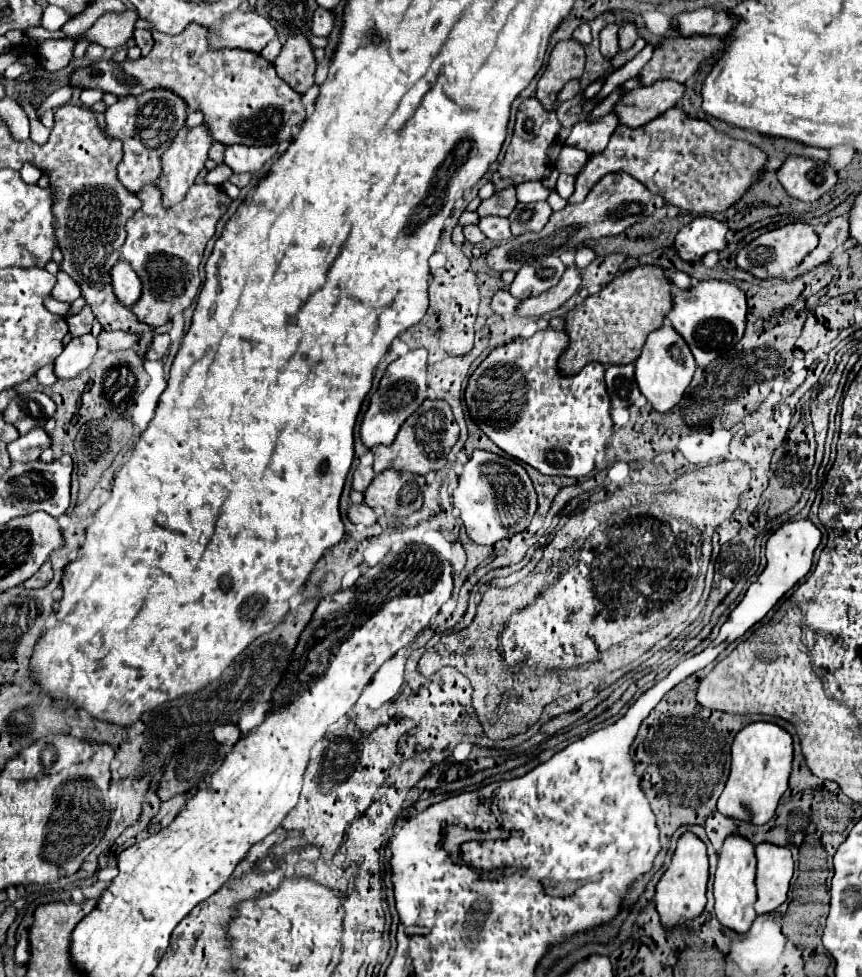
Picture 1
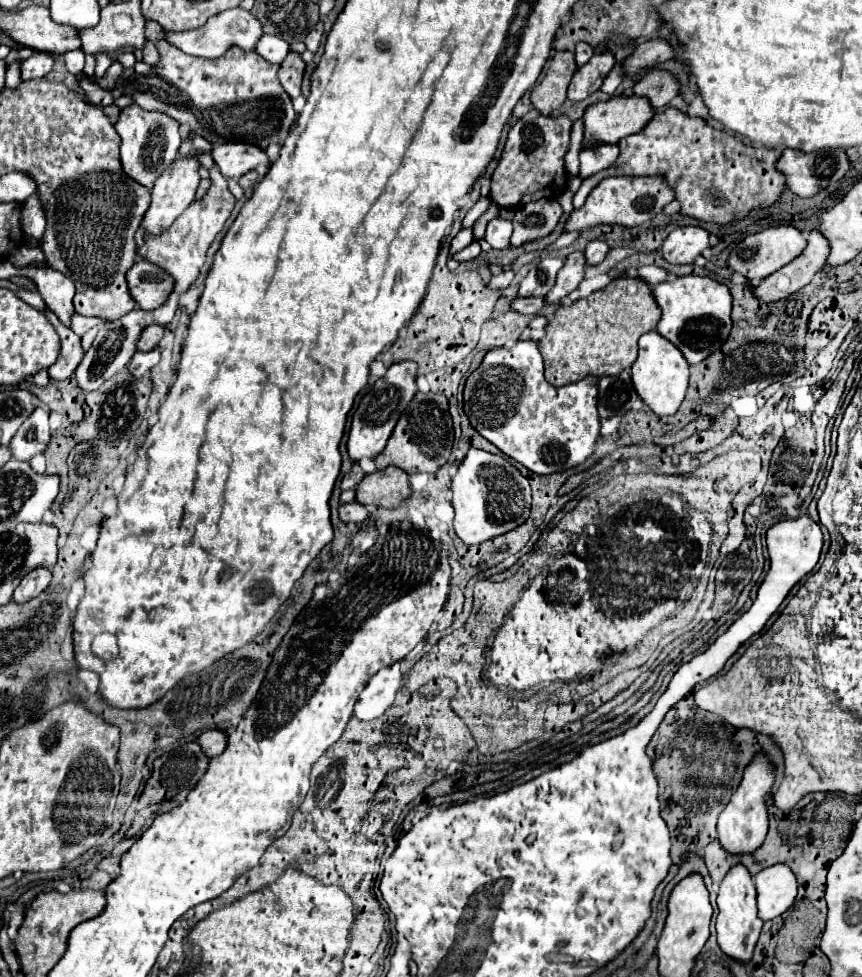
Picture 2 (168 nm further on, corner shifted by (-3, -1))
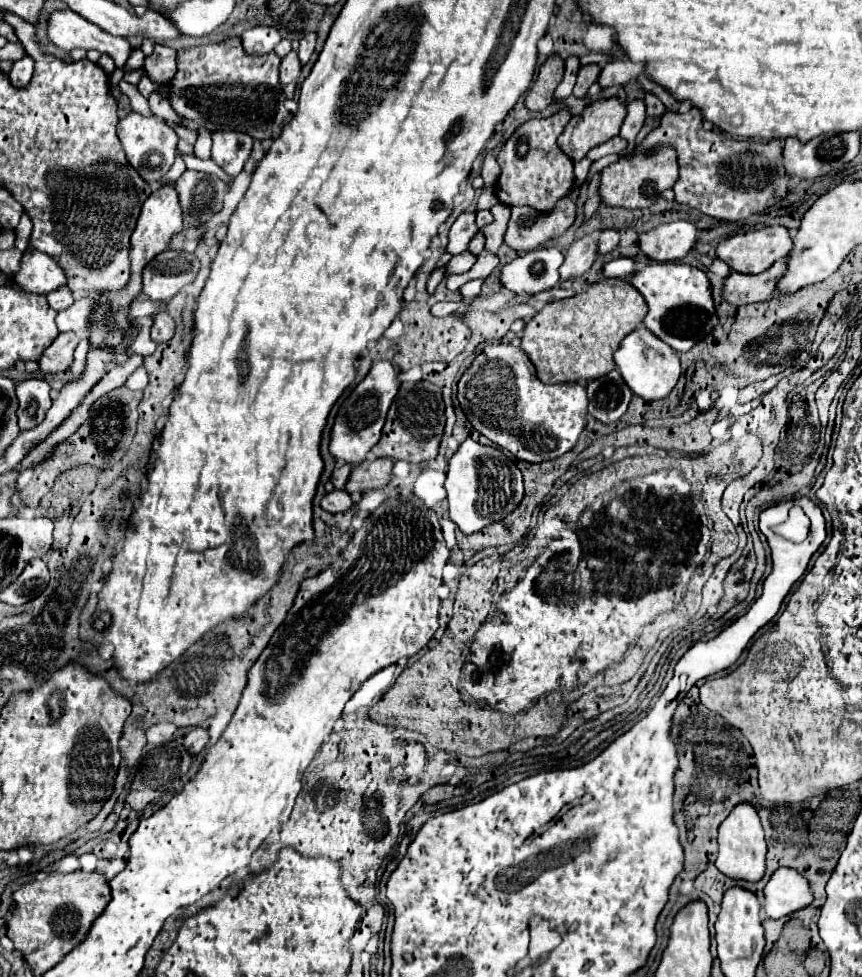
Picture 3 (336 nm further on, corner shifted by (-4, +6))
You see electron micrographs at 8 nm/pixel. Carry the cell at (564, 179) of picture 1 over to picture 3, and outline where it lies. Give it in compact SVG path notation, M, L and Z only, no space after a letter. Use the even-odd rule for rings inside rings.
M583 158L583 160L575 162L574 164L575 186L581 186L581 184L585 182L587 177L587 172L589 172L590 167L591 167L591 162L589 162L587 158Z

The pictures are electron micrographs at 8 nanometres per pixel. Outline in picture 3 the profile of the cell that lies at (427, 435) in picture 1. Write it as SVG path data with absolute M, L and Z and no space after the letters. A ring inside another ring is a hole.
M403 382L393 406L387 414L381 440L373 446L377 458L393 458L407 462L427 462L437 458L439 444L445 432L445 404L441 390L431 382Z

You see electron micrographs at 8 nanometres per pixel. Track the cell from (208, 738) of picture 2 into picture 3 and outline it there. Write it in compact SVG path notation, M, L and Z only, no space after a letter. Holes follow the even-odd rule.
M193 728L185 738L185 748L191 752L191 754L199 754L199 750L203 750L209 742L209 732L205 728Z

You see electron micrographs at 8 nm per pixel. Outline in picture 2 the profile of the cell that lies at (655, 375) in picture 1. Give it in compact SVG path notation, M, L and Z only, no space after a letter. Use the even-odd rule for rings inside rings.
M656 331L644 333L640 337L640 351L636 361L630 369L632 385L638 393L638 397L656 413L656 415L674 415L686 395L688 389L688 363L684 355L664 337L660 337Z

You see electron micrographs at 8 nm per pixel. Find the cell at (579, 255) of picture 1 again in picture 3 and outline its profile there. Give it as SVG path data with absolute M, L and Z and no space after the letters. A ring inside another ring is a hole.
M603 230L603 232L599 234L597 250L599 250L599 254L607 254L607 252L611 252L617 244L619 244L619 232L617 232L617 230Z

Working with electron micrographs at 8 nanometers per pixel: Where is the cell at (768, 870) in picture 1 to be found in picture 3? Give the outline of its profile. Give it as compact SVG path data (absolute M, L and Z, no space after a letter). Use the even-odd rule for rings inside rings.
M777 868L769 882L763 888L765 896L765 914L769 918L787 916L807 904L811 904L813 896L807 880L793 868Z

